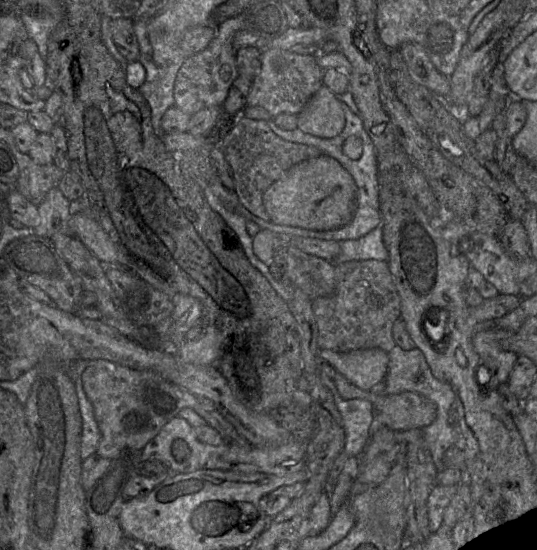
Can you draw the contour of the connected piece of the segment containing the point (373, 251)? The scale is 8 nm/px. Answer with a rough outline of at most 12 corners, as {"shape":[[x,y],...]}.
{"shape":[[382,224],[358,239],[338,242],[335,264],[370,259],[388,262]]}

